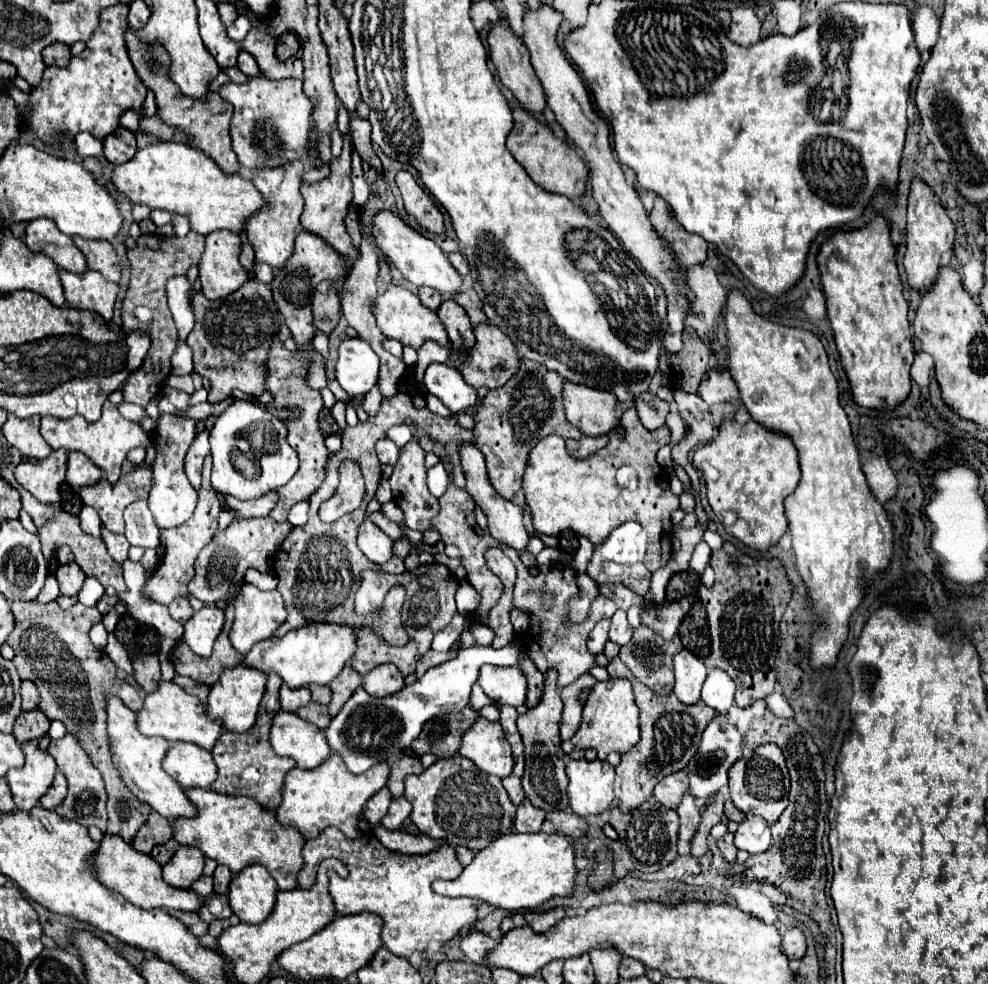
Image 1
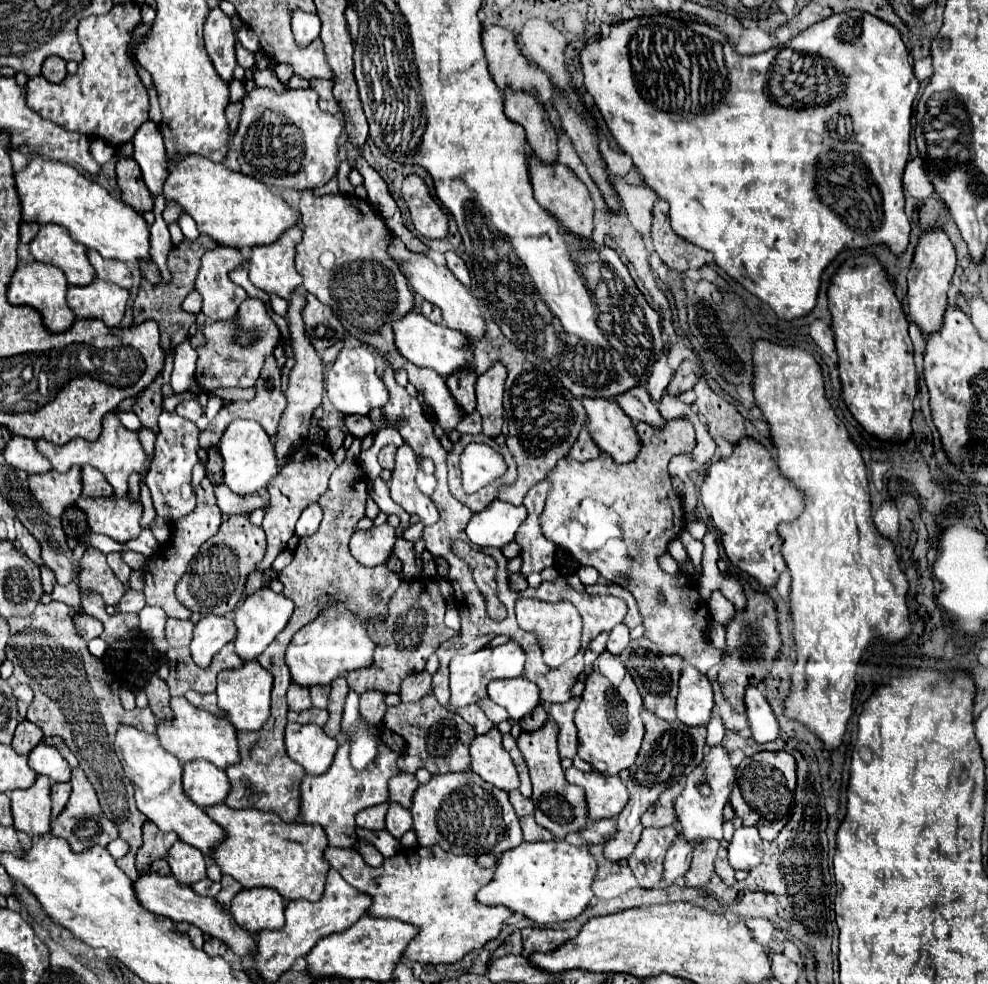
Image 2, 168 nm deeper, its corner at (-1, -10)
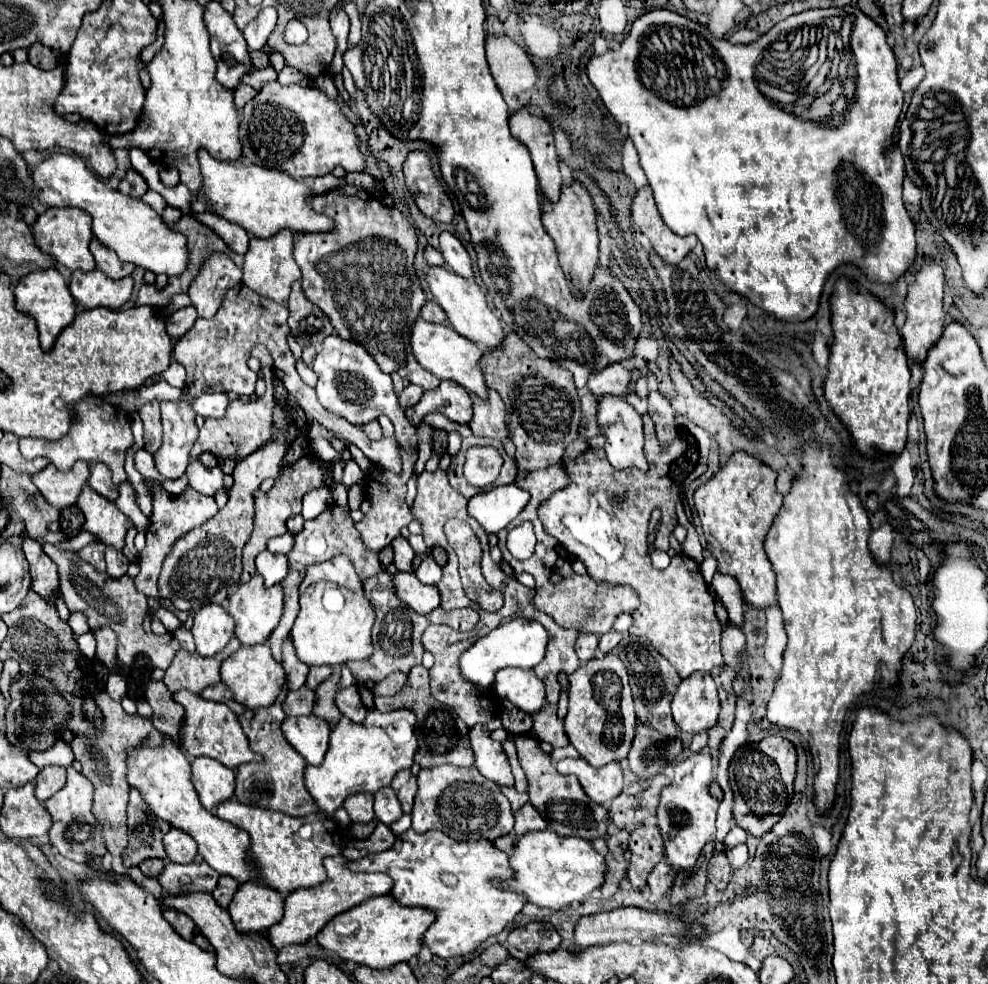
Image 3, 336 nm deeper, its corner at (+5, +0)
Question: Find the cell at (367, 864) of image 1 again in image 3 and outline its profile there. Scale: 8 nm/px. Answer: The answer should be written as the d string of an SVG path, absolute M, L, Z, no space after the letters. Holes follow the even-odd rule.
M413 828L397 836L397 842L393 848L377 854L367 854L355 862L349 864L355 872L385 872L395 880L395 886L391 894L395 900L399 900L405 906L427 906L437 912L437 920L433 926L425 932L425 946L431 948L435 956L451 958L451 956L465 956L475 952L489 936L497 936L503 932L503 928L511 926L515 916L523 910L527 904L527 896L521 892L501 890L493 884L493 880L509 880L515 872L511 872L509 856L495 848L495 842L487 840L467 840L457 842L449 836L445 836L439 830L429 830L425 834L417 834Z

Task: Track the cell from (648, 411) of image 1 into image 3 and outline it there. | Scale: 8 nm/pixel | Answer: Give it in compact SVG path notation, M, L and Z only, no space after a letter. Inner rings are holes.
M609 364L603 372L593 372L587 380L587 386L593 394L613 394L613 396L631 396L633 388L629 388L631 372L621 364Z

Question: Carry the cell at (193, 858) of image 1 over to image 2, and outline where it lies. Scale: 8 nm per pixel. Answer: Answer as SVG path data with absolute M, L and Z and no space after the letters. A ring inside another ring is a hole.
M175 842L167 854L171 872L179 884L191 886L193 882L199 882L207 876L207 860L191 844L185 842Z

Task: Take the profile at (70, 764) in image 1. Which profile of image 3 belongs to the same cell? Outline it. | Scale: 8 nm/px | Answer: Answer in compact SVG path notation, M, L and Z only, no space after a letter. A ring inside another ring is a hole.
M73 766L67 768L67 784L45 802L45 808L53 818L53 826L49 830L51 844L59 850L61 856L77 864L87 864L93 862L95 858L103 858L107 852L105 842L101 838L101 826L91 812L91 804L93 804L93 784Z

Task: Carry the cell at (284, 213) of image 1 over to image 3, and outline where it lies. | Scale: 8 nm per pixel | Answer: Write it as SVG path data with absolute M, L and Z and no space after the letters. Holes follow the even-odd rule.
M281 230L271 238L251 238L249 250L245 254L245 264L243 264L243 282L251 290L255 290L259 296L283 304L295 280L301 280L301 270L293 260L293 232Z

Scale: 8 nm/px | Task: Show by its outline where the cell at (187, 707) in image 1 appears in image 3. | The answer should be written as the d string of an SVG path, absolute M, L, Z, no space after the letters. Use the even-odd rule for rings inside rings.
M181 690L181 692L173 694L173 700L185 708L185 720L183 720L183 730L181 730L181 748L189 758L193 758L193 756L215 758L217 762L225 764L231 770L235 770L247 762L263 762L263 756L257 756L249 748L249 740L241 730L237 714L233 714L225 704L205 700L203 696L189 692L189 690Z

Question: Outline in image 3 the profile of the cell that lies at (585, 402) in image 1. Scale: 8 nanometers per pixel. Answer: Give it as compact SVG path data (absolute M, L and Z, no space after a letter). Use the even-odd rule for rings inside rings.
M601 396L597 418L599 418L601 432L607 438L605 452L607 452L611 466L617 470L623 470L623 468L647 470L649 466L643 454L643 422L641 422L641 416L635 412L635 408L621 396Z

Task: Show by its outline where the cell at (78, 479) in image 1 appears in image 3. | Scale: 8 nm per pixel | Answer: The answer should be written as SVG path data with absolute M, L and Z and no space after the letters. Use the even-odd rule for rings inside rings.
M91 464L91 478L89 478L89 486L99 492L101 496L105 496L107 500L117 500L119 490L117 486L111 482L111 470L107 468L107 464Z

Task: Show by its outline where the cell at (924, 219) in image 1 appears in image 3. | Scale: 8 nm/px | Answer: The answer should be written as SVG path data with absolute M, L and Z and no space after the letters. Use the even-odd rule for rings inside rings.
M927 260L923 268L915 274L915 282L909 286L909 294L905 300L905 310L907 310L907 320L905 320L905 326L901 328L901 340L909 362L923 364L929 348L937 342L937 338L943 334L943 328L945 328L943 268L937 262Z

